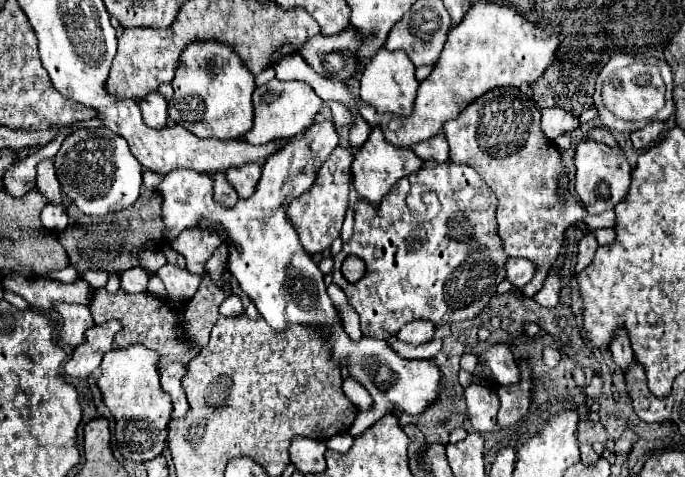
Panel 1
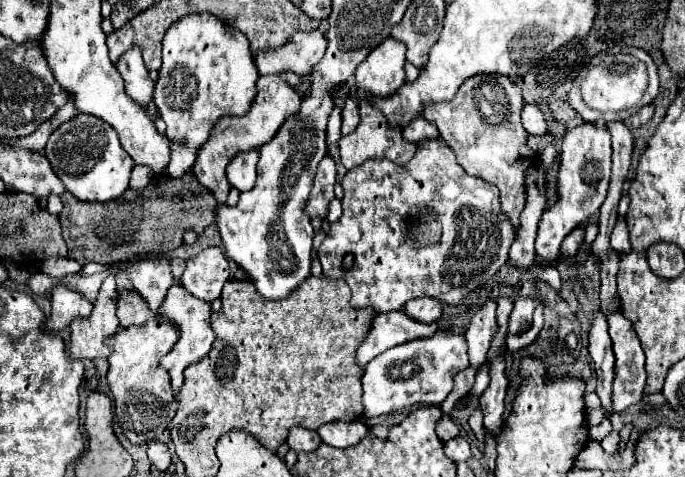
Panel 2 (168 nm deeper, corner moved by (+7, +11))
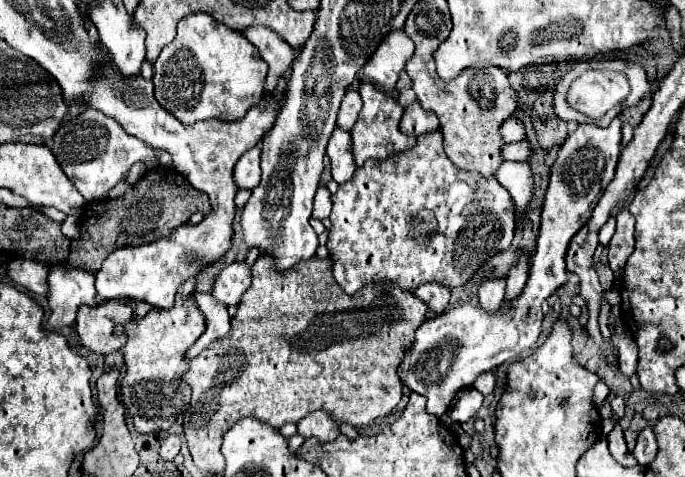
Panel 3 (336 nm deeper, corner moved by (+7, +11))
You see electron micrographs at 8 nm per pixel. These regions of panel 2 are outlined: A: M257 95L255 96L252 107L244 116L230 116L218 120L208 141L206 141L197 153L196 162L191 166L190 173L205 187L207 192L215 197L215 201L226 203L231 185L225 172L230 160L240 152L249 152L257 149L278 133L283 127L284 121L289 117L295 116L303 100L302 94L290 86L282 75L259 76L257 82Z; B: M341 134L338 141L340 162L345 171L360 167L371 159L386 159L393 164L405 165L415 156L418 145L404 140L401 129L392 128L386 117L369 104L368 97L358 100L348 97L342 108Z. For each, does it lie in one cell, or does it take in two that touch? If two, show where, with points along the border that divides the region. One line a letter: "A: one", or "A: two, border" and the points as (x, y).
A: one
B: two, border (359, 100), (359, 121), (354, 129), (343, 135)

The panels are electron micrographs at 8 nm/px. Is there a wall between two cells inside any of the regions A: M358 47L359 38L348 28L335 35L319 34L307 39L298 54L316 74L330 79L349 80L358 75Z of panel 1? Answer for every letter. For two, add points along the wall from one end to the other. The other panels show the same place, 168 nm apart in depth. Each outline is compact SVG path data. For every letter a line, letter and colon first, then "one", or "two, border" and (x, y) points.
A: one

